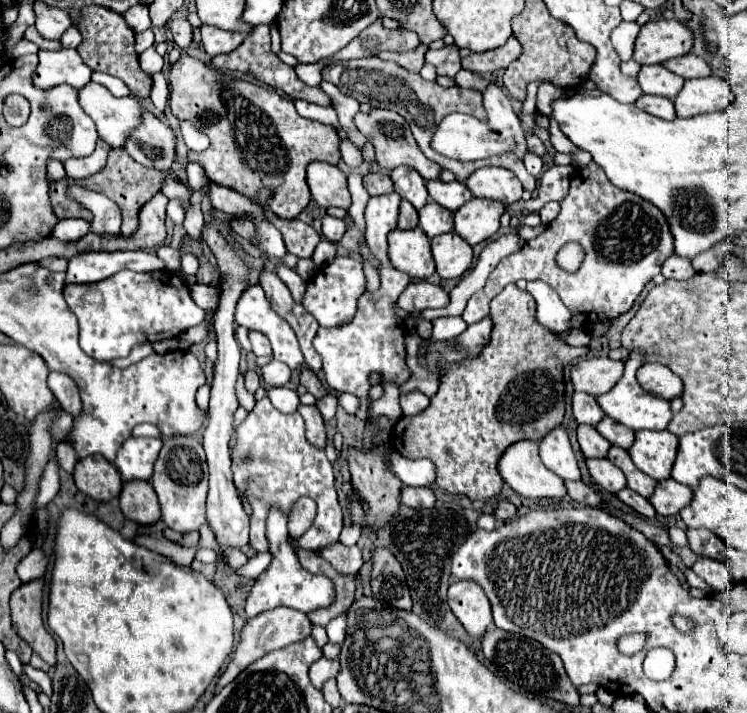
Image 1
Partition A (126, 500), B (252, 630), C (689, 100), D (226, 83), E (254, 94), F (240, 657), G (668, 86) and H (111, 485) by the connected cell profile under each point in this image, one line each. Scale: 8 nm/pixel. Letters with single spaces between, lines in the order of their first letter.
A
B F
C
D E
G
H

